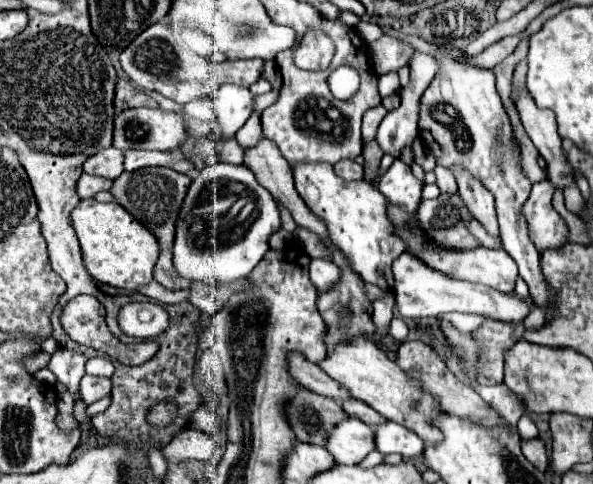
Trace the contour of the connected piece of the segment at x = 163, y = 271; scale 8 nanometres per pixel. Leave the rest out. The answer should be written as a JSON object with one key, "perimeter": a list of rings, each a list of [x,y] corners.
{"perimeter":[[[140,168],[134,172],[122,172],[114,180],[114,186],[110,188],[116,202],[156,236],[156,240],[160,244],[160,258],[154,266],[154,280],[160,282],[168,290],[182,290],[182,288],[192,286],[192,282],[182,278],[174,270],[174,264],[172,264],[172,242],[174,242],[176,220],[178,220],[182,202],[186,198],[186,190],[190,188],[190,182],[192,182],[190,176],[180,174],[172,168]]]}

